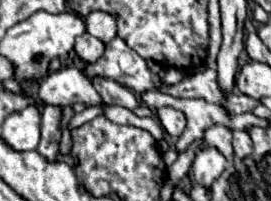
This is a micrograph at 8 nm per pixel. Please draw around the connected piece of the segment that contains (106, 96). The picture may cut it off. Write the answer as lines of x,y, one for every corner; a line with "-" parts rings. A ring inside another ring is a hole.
95,76
91,80
93,88
99,92
101,100
105,104
119,104
119,106
125,106
129,110
133,110
135,114
139,116
151,116
153,112
145,105
139,102
139,98
135,96
133,90
117,84
115,80
109,80
109,78
101,78
101,76

